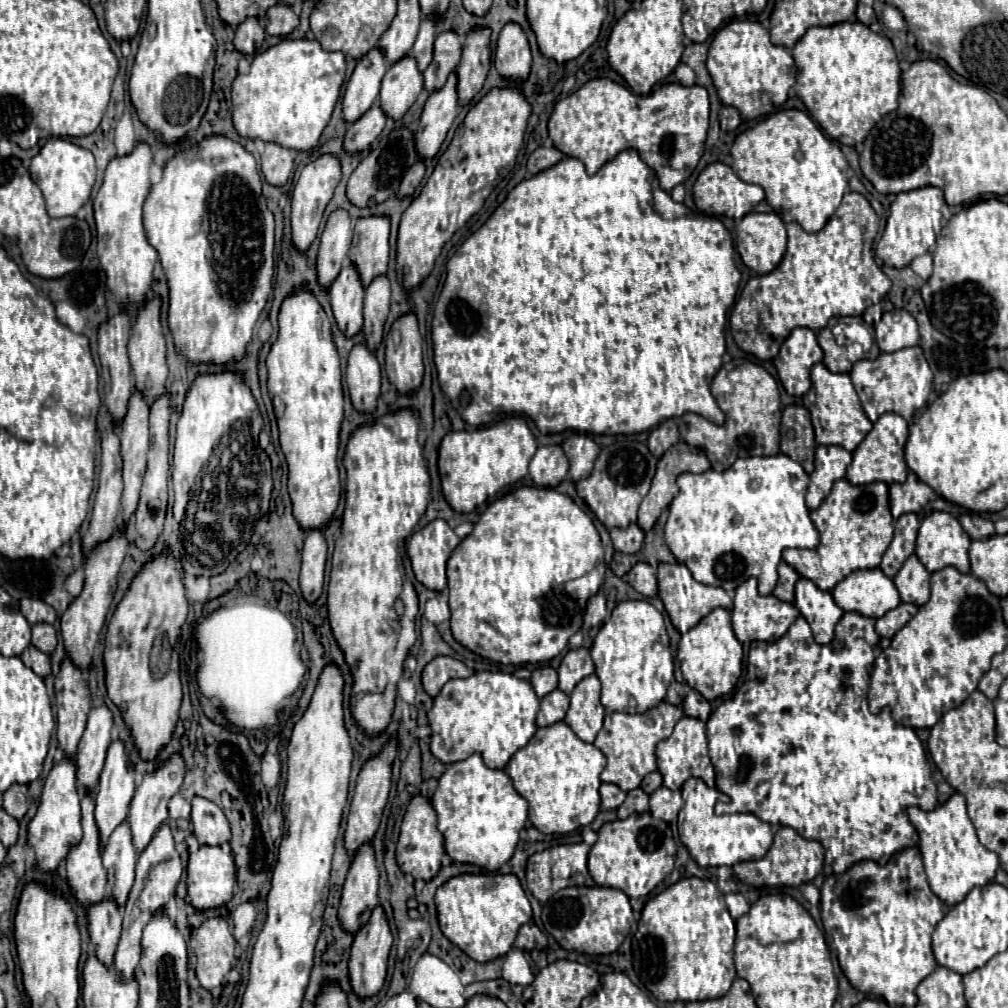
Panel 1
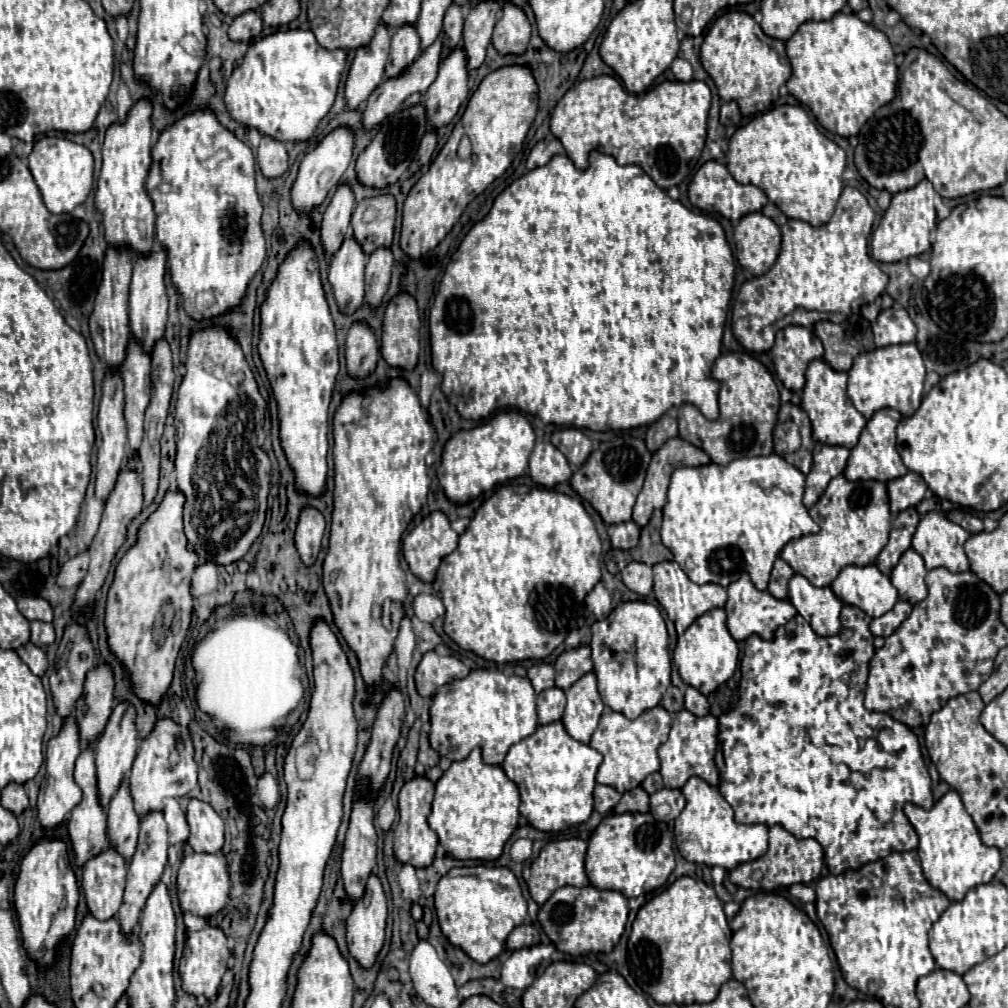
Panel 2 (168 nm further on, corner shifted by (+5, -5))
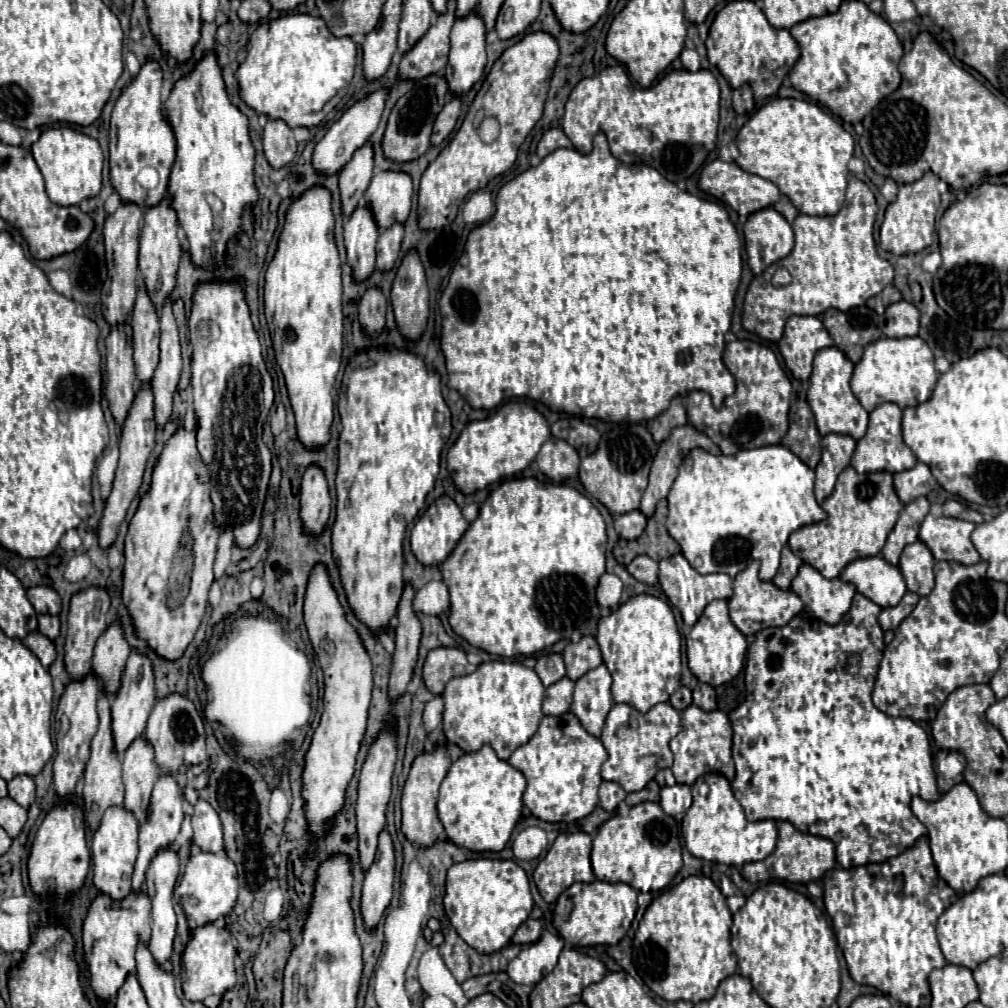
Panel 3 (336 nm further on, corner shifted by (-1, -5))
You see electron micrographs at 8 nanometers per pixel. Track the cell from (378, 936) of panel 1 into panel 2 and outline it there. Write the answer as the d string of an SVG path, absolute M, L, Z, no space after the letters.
M374 872L366 882L364 896L354 902L346 928L350 954L362 966L370 968L384 944L384 928L386 928L386 896L380 878Z

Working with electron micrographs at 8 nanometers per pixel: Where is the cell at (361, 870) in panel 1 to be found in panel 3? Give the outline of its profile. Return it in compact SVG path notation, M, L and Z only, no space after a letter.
M382 732L366 756L366 762L364 762L362 772L360 772L360 782L358 782L356 822L358 822L358 852L360 852L360 864L362 864L364 872L374 862L374 856L378 850L378 836L386 826L386 806L390 800L394 762L396 762L396 734Z

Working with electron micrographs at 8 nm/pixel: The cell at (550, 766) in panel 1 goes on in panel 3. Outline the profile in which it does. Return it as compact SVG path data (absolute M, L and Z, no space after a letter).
M568 712L562 716L544 716L538 732L530 738L530 742L516 748L514 754L508 758L508 762L524 774L526 790L522 800L524 800L524 806L530 808L530 812L536 818L544 822L574 822L588 816L598 806L598 786L602 782L600 766L606 758L608 758L608 752L602 746L600 738L588 734L580 726L578 718L572 712Z

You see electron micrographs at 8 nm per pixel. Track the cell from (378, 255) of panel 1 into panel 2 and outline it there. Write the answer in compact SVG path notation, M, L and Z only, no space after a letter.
M382 194L364 198L356 204L352 214L354 238L362 244L364 252L370 254L378 246L390 246L396 222L396 198Z

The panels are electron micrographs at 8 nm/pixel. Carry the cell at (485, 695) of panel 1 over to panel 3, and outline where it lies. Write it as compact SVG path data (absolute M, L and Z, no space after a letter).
M484 662L472 674L452 678L442 694L446 740L464 752L478 752L482 744L490 744L500 760L508 760L516 748L536 734L544 716L544 692L538 674L520 662Z

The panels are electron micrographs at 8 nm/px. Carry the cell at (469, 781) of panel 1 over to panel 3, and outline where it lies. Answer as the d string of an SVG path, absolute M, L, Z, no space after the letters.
M486 744L478 752L462 754L450 766L436 804L448 840L472 852L500 852L522 816L524 788L526 780L520 770L500 760L492 746Z

